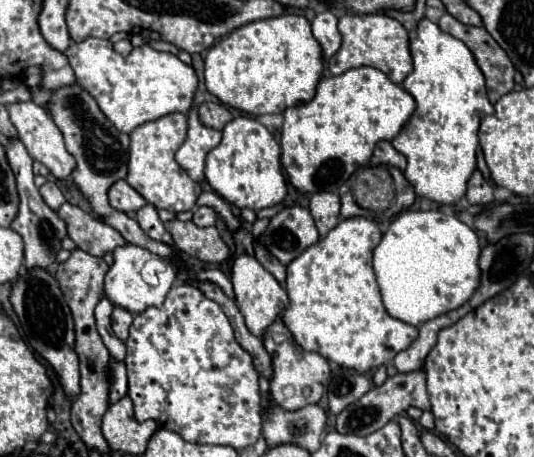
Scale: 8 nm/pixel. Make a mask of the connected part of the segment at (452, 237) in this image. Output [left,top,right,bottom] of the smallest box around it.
[373,209,479,327]

